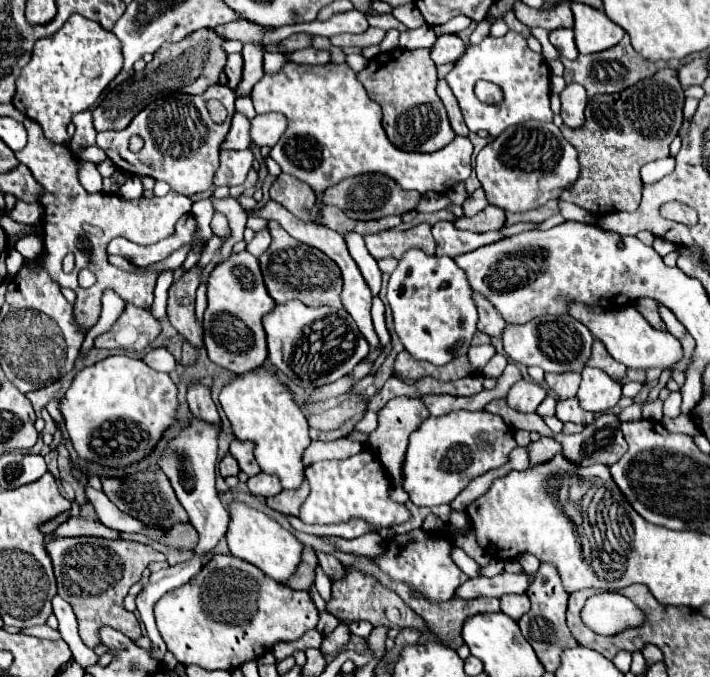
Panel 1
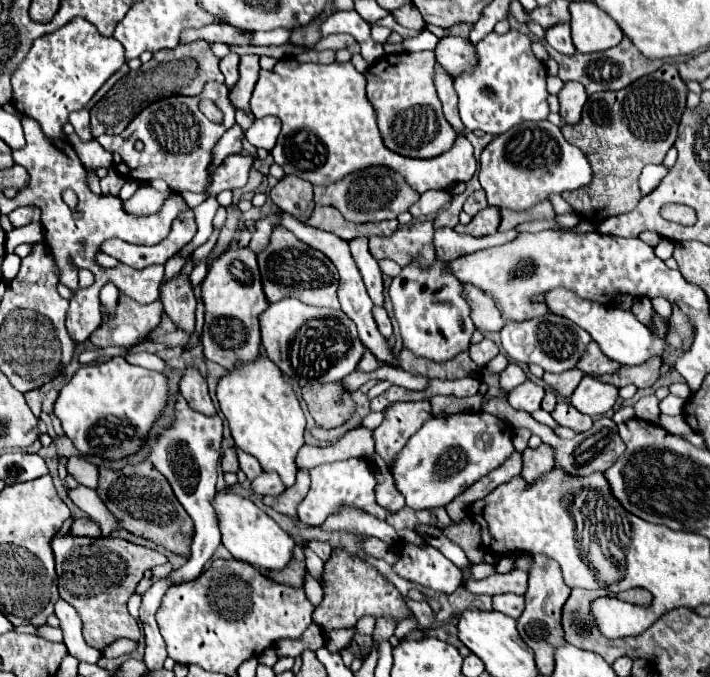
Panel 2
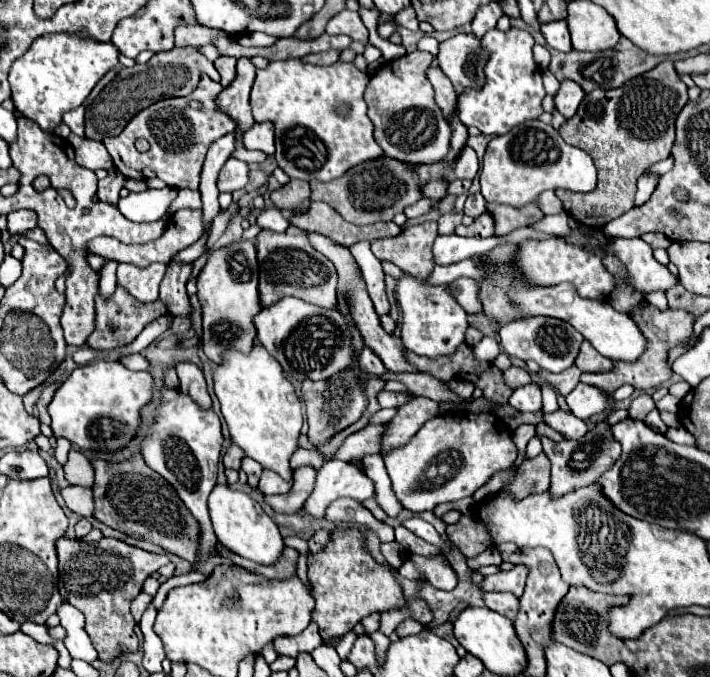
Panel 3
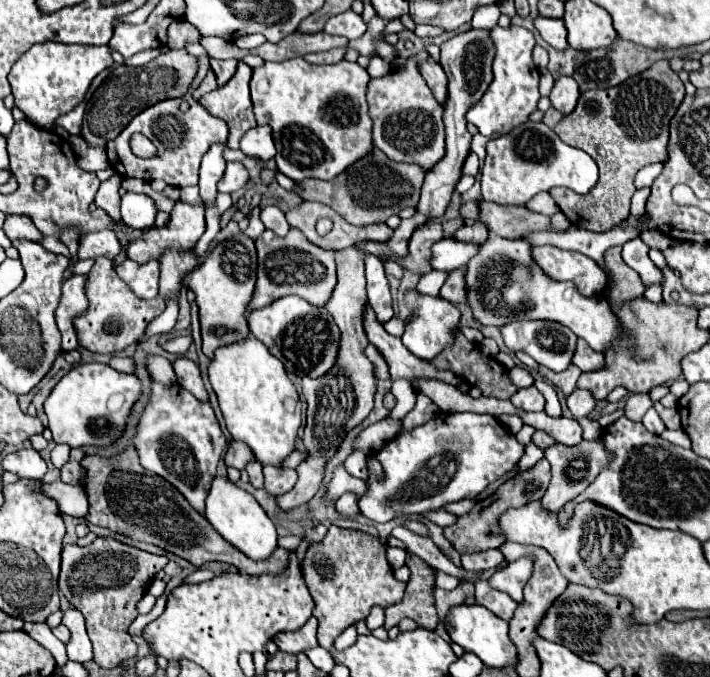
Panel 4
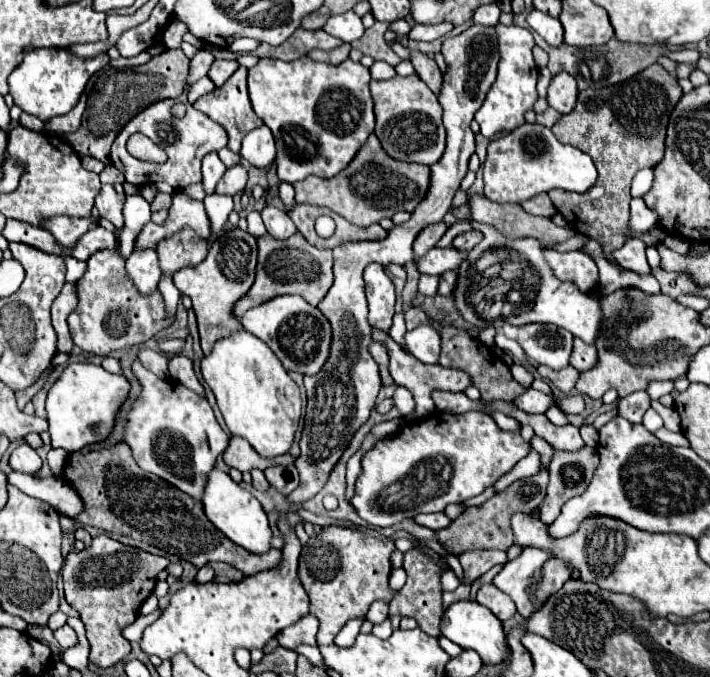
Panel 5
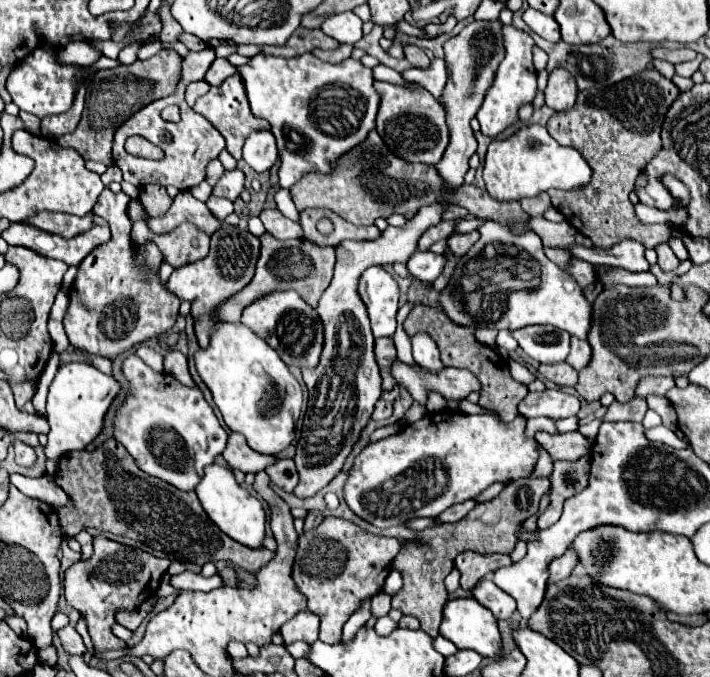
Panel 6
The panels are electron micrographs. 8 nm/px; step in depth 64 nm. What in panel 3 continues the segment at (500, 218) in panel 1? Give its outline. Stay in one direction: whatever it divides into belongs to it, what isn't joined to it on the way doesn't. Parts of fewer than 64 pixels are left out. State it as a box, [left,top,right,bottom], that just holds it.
[456,212,494,238]

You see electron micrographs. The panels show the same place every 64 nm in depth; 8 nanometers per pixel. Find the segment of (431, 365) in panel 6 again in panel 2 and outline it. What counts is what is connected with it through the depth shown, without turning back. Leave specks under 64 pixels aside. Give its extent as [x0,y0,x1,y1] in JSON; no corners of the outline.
[388,260,476,364]

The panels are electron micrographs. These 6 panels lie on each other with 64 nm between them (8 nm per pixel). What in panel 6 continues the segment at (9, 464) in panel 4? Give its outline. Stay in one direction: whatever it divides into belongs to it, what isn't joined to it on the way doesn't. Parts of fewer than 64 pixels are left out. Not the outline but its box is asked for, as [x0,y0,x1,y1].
[14,440,36,468]

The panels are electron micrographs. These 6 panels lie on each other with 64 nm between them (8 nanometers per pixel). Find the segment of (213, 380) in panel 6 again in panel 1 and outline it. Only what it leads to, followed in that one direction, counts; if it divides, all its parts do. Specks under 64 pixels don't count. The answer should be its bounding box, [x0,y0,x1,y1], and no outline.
[220,370,312,488]

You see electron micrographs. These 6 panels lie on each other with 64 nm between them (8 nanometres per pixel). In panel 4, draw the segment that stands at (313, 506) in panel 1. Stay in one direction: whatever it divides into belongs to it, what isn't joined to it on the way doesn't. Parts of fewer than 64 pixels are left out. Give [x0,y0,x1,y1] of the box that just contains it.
[322,464,368,502]

